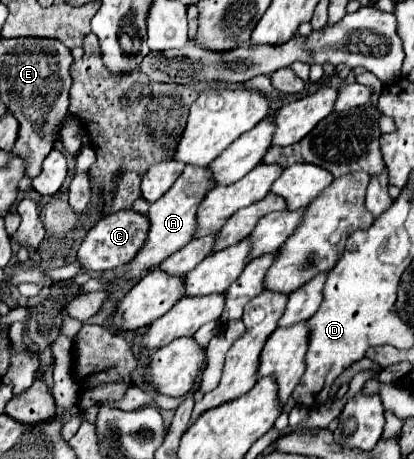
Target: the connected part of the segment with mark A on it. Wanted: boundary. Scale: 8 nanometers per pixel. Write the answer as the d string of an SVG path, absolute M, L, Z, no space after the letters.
M186 165L184 173L176 179L176 183L170 187L170 191L160 197L156 203L150 205L148 219L150 219L150 235L146 239L146 245L142 251L136 255L136 259L128 265L128 271L124 273L126 279L140 277L142 271L152 269L160 265L166 257L176 253L180 247L184 247L188 241L194 239L194 229L198 227L196 223L196 209L198 203L202 203L202 197L214 187L214 175L210 173L210 167L200 167L200 165Z

